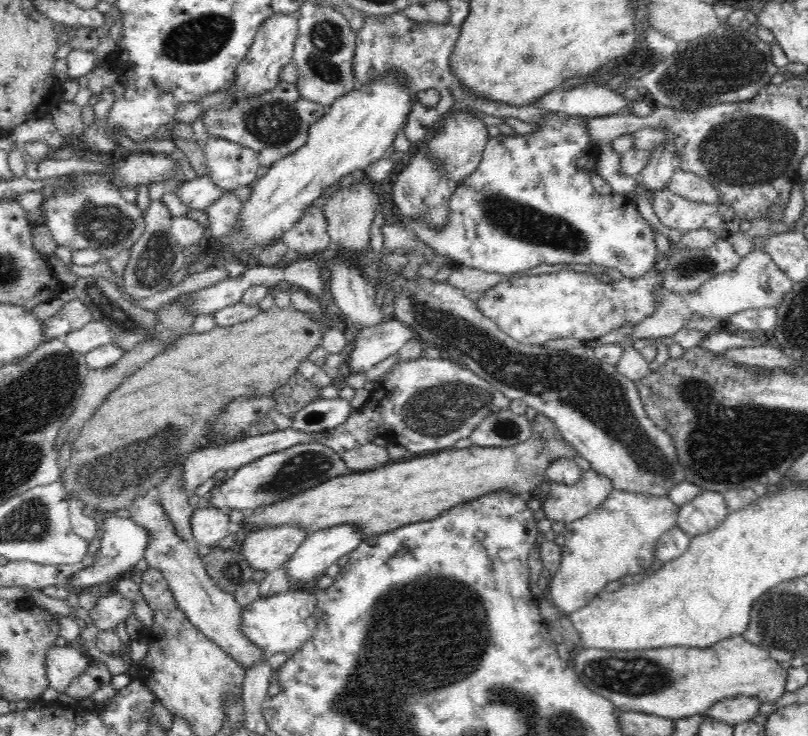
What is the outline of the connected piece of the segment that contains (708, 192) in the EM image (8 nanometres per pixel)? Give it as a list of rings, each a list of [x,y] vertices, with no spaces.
[[[678,167],[667,185],[668,191],[688,200],[714,204],[720,203],[722,199],[722,195],[711,186],[710,182],[693,172],[686,172]]]

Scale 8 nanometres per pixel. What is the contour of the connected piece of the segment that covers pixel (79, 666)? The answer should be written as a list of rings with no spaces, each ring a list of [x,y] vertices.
[[[50,646],[45,654],[49,686],[62,694],[76,677],[88,670],[91,661],[71,646]]]

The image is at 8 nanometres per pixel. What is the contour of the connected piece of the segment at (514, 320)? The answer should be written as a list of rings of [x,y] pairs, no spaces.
[[[562,269],[558,272],[553,273],[543,273],[538,275],[522,275],[518,277],[508,277],[506,280],[499,282],[496,286],[485,290],[483,293],[478,294],[478,297],[474,300],[476,306],[480,309],[480,312],[487,316],[490,320],[493,320],[499,327],[502,332],[511,336],[514,340],[518,341],[520,344],[524,345],[540,345],[548,340],[556,340],[556,338],[576,338],[580,341],[595,340],[608,334],[611,330],[621,327],[626,323],[634,323],[636,326],[641,320],[644,320],[646,317],[649,317],[656,310],[657,303],[657,292],[659,288],[662,287],[663,274],[660,272],[657,275],[646,274],[641,277],[636,278],[624,278],[624,280],[619,280],[614,282],[612,285],[610,283],[605,284],[602,280],[598,279],[598,276],[594,274],[587,274],[582,272],[576,272],[572,269]]]

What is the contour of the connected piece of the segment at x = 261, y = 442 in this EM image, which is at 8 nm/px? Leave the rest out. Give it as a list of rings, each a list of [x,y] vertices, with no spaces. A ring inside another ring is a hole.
[[[289,428],[287,430],[277,430],[272,433],[262,434],[262,436],[238,439],[224,446],[210,446],[210,448],[204,448],[204,450],[195,450],[184,462],[184,472],[181,474],[183,490],[186,490],[189,494],[194,494],[194,490],[196,490],[200,484],[204,484],[206,480],[215,477],[219,472],[225,472],[230,469],[238,470],[242,466],[246,466],[246,464],[258,460],[258,458],[262,456],[266,456],[266,454],[290,448],[295,444],[307,443],[308,441],[317,442],[317,438],[324,438],[324,434],[328,434],[328,431],[329,430],[320,433],[302,433]]]

